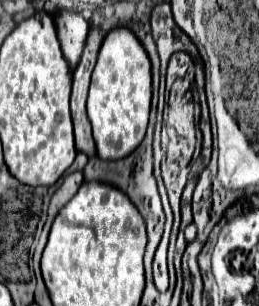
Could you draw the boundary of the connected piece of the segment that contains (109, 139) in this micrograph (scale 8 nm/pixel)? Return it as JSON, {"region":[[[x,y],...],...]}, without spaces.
{"region":[[[126,27],[110,31],[98,53],[98,63],[92,73],[86,105],[100,159],[122,159],[142,143],[148,125],[150,97],[152,97],[150,59],[142,43]]]}

